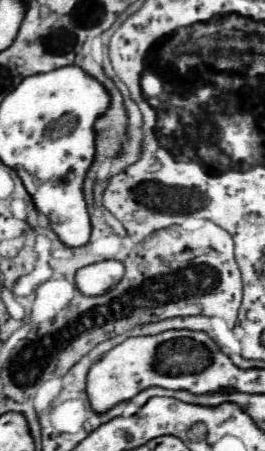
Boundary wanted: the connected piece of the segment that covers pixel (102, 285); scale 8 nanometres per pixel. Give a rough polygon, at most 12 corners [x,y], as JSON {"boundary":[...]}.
{"boundary":[[99,261],[79,269],[83,295],[103,295],[125,273],[123,263]]}

